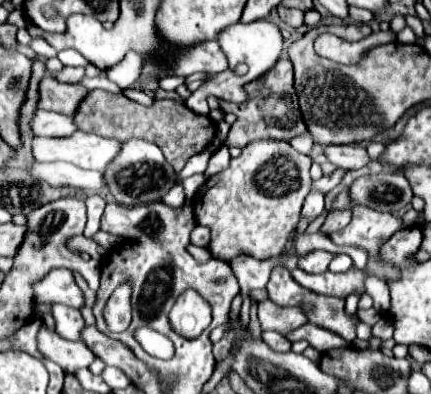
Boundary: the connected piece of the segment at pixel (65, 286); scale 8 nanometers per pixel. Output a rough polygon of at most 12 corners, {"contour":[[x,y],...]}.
{"contour":[[51,270],[35,290],[37,302],[85,306],[71,270]]}

